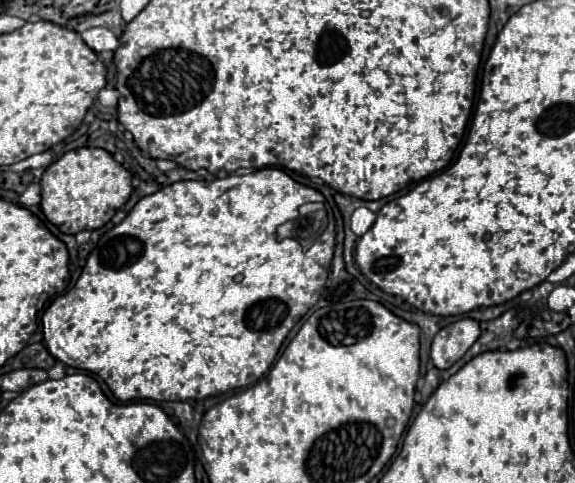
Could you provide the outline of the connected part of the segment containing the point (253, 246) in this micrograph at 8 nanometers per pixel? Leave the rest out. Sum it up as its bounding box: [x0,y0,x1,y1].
[41,168,335,402]

